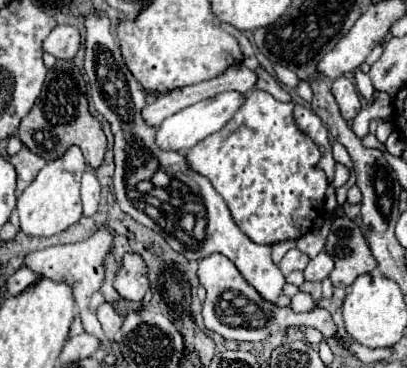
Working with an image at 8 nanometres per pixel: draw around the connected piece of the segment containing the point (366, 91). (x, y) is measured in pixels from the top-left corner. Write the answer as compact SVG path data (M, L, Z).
M357 73L355 77L357 77L357 83L359 83L359 93L361 93L367 101L371 101L371 97L373 97L373 85L371 85L371 79L369 79L367 75L363 75L363 73Z

